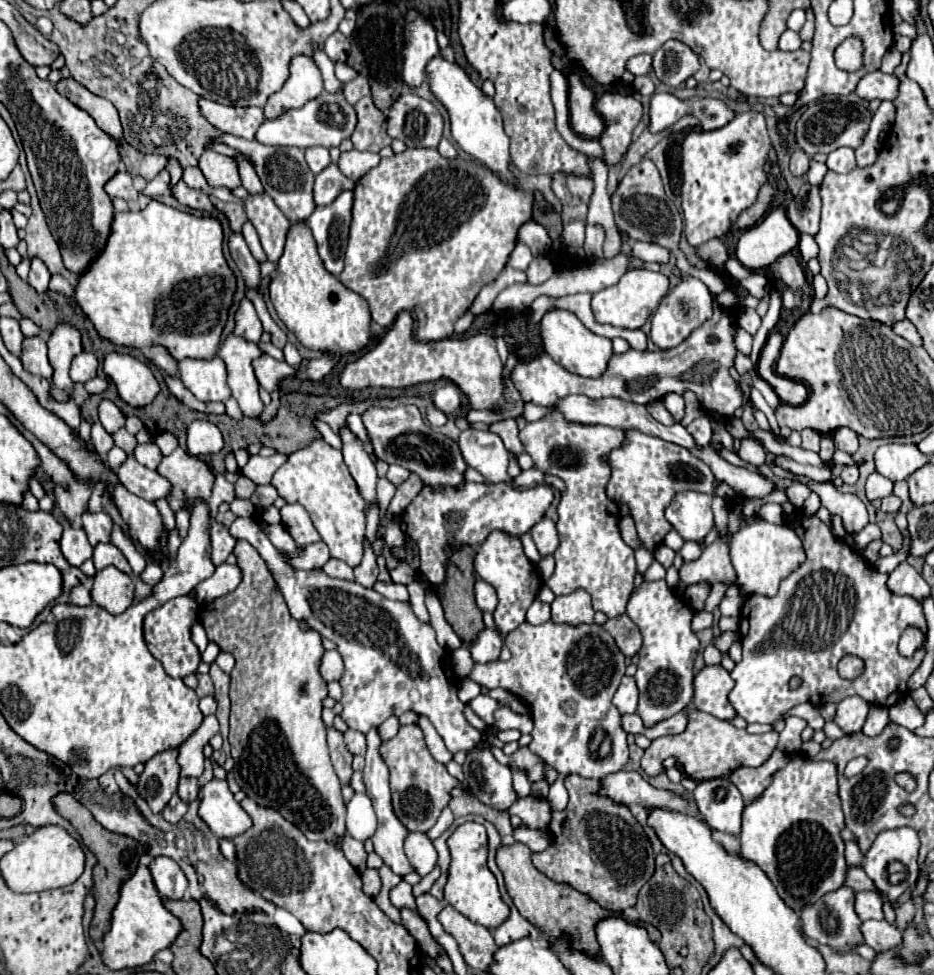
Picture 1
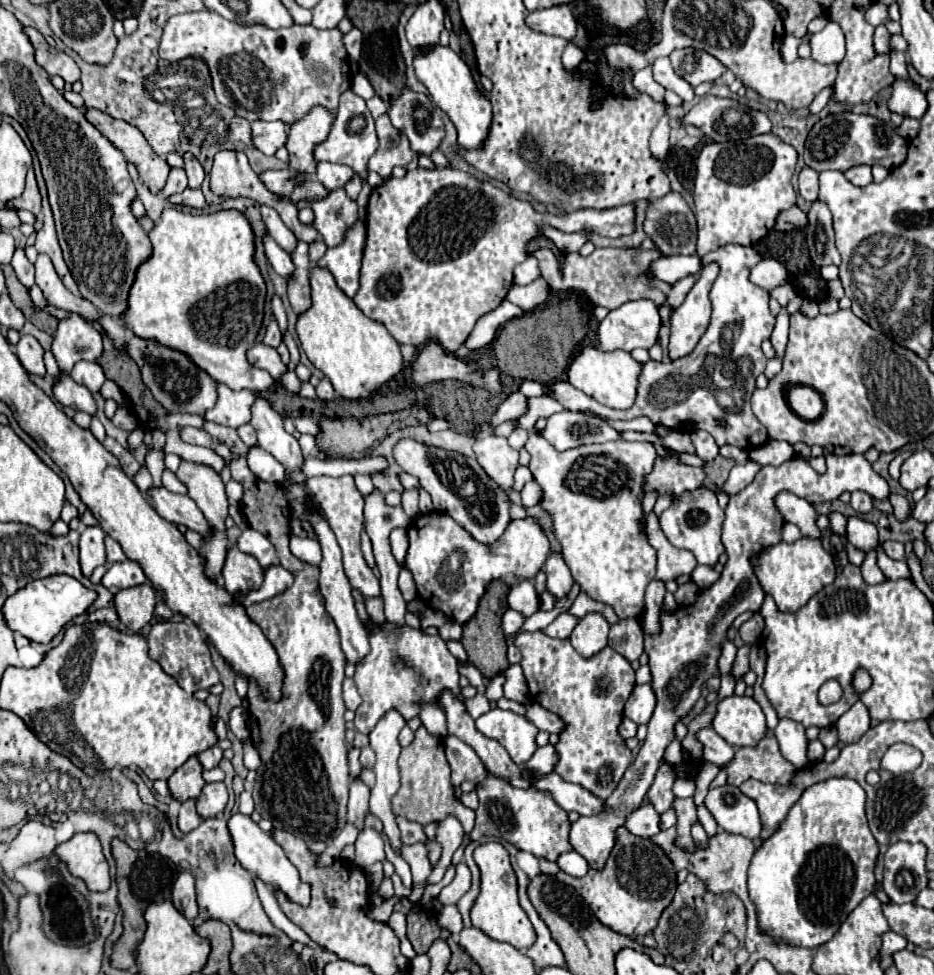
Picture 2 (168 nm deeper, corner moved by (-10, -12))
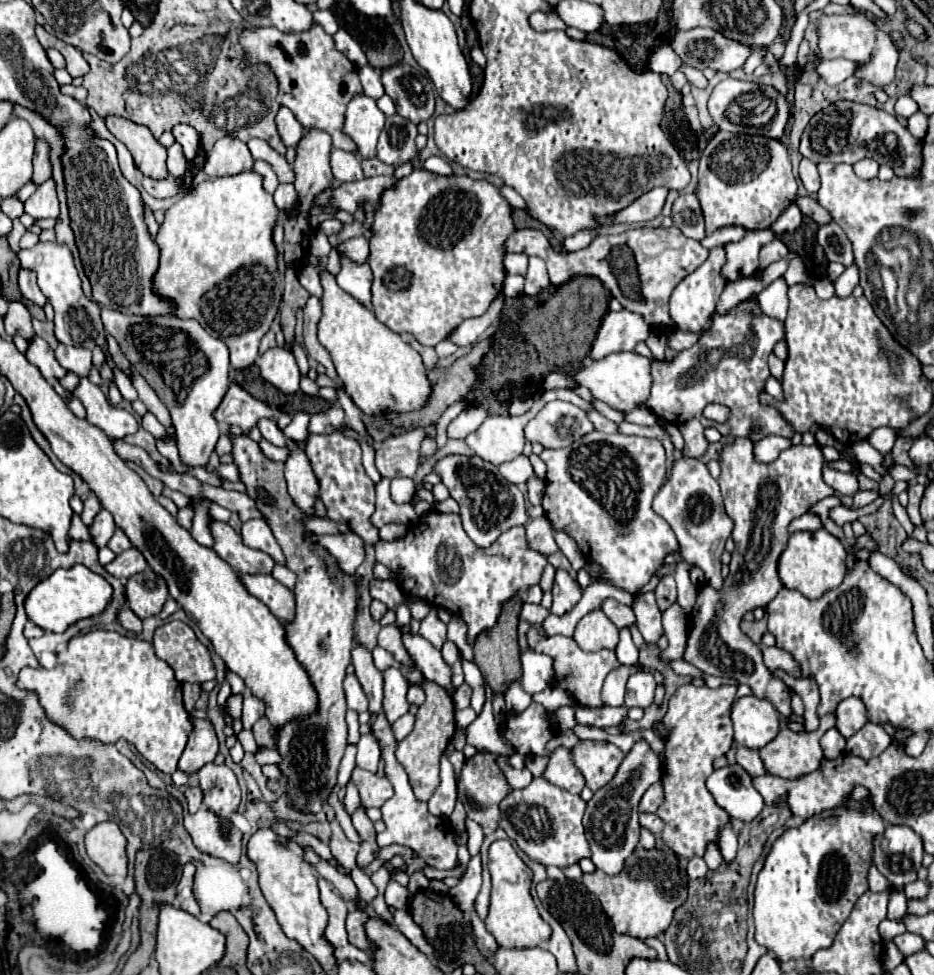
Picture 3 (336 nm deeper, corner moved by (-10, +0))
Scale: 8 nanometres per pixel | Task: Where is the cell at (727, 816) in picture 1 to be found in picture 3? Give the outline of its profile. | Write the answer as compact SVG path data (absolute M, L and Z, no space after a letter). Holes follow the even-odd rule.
M725 766L707 778L707 788L717 806L721 806L733 820L751 822L763 810L763 798L753 788L751 776L739 766Z

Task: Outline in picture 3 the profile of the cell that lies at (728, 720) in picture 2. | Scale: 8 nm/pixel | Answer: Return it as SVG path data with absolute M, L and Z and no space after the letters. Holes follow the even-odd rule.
M753 694L733 702L731 722L735 728L735 742L753 750L771 742L779 732L779 720L773 704Z

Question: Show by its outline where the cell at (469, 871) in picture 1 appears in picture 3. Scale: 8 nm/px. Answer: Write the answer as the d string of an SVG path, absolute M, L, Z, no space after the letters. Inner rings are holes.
M495 840L489 846L489 874L493 886L491 886L491 900L489 900L489 914L485 918L485 928L493 934L497 944L505 948L513 948L513 946L531 948L547 940L551 936L551 928L539 916L533 898L529 894L533 874L525 866L525 862L517 856L509 840Z

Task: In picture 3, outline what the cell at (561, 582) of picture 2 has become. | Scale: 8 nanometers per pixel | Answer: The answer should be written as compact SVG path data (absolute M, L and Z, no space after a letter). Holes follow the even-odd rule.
M557 568L555 572L555 582L553 582L553 606L551 612L553 614L565 614L567 610L571 610L579 598L581 598L581 588L577 584L577 580L565 572L563 568Z

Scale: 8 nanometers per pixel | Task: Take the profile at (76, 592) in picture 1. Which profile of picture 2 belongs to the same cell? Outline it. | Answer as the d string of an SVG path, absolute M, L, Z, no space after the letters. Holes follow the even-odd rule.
M103 608L103 610L97 610L97 612L89 614L89 622L105 622L105 624L109 624L113 628L117 628L121 624L115 608Z

